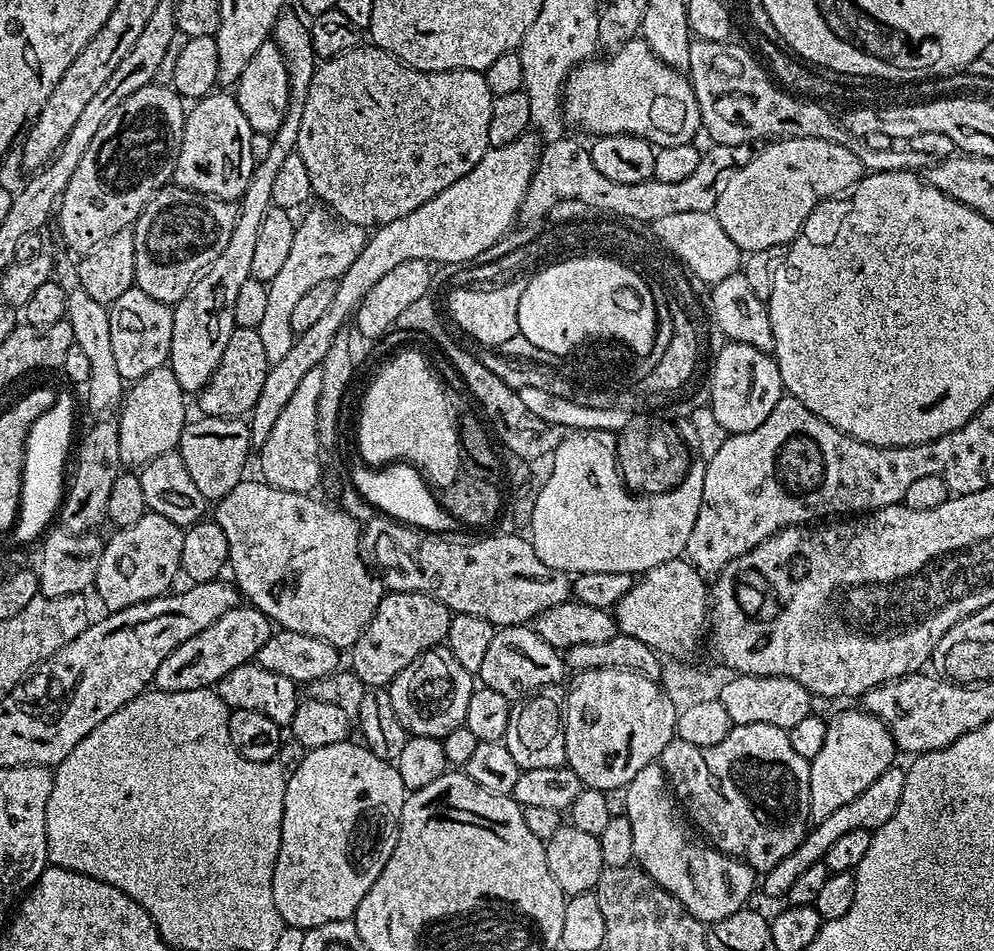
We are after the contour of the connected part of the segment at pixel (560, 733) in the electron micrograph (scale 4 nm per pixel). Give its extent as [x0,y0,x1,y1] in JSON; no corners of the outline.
[502,686,566,770]

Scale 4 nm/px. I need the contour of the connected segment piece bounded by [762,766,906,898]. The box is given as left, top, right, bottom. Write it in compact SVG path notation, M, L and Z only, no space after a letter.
M903 767L888 768L886 774L879 776L876 781L870 782L870 786L866 786L866 790L862 790L862 794L858 794L858 798L853 798L852 801L846 802L846 806L834 810L834 814L830 814L830 818L815 821L804 835L804 841L800 843L798 850L794 850L794 854L786 854L786 858L782 858L782 862L778 862L778 866L763 873L762 888L764 884L765 894L780 896L780 898L787 897L791 884L809 866L814 866L814 862L823 860L826 850L830 850L830 846L834 846L834 842L838 842L838 838L842 838L842 834L863 828L875 830L881 828L886 822L890 822L890 814L894 814L894 810L898 810L898 802L902 802L902 790L906 786L904 774Z

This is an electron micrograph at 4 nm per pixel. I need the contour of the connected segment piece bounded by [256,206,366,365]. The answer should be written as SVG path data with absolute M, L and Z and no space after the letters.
M309 207L303 213L305 216L299 217L286 263L280 267L278 274L274 274L272 280L267 281L266 311L262 322L256 327L256 333L258 338L262 338L269 365L282 362L290 346L294 346L298 334L290 326L290 318L294 314L294 306L306 295L306 290L318 286L318 282L333 279L334 274L350 270L350 262L358 258L366 239L365 229L356 224L341 222L327 207L315 207Z

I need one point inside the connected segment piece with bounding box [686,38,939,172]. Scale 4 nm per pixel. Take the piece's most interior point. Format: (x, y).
(739, 101)

